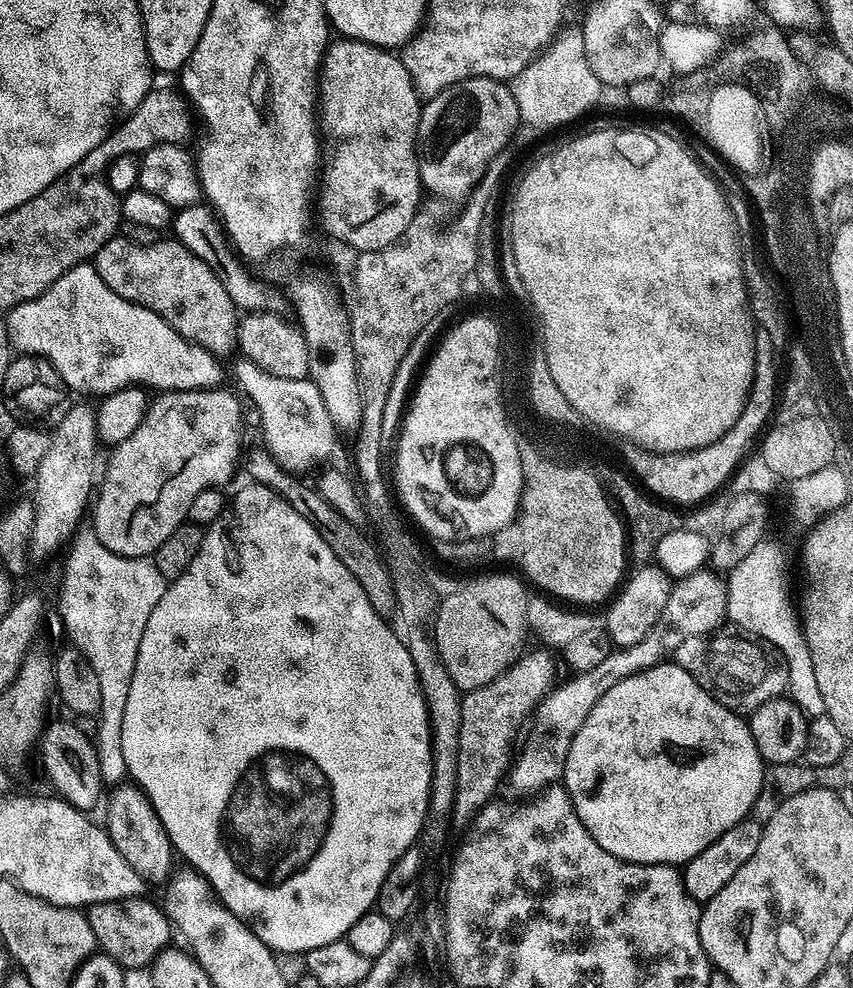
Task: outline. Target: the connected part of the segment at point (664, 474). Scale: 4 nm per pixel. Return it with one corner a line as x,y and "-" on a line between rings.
765,336
756,339
756,361
752,385
744,403
742,414
738,414
738,422
722,434
710,446
695,448
689,452
651,452
645,448
629,447
628,464
631,475
638,481
644,492
651,494
657,501
667,502
672,506
678,504
700,504
707,496
712,496
732,476
732,471
747,457
747,447
752,432
760,427
761,421
768,415
772,398
772,370
769,360
769,341

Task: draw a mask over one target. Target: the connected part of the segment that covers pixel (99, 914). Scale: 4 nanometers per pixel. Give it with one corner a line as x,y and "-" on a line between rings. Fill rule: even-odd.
135,896
122,901
93,904
87,909
86,915
103,955
112,956
125,970
147,969
156,956
169,947
168,939
174,936
173,925
164,908
159,903
151,904
148,898

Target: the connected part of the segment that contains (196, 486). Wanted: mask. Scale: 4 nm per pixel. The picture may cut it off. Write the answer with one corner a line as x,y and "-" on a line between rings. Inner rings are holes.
219,386
212,389
198,389
198,390
186,390
185,392
172,392
172,391
165,391
157,401
154,400
150,405
149,408
145,414
145,416
141,420
141,424
138,426
136,430
128,438
126,438
124,441
122,441
120,444
115,445
111,449
112,452
112,458
108,462
108,474
105,476
103,475
102,478
102,484
104,480
104,486
101,488
99,487
97,496
94,500
94,509
91,511
92,514
92,528
94,531
94,538
98,542
102,542
102,546
106,546
106,550
110,550
114,554
118,554
119,556
146,556
151,557
154,552
158,550
160,546
162,546
162,542
166,542
166,538
170,538
170,534
174,534
174,530
178,530
178,526
180,524
185,523
185,521
188,520
188,511
190,510
190,505
194,503
194,498
198,494
202,494
202,490
206,490
207,488
220,488
221,486
224,486
224,483
227,482
228,479
231,478
232,475
235,474
235,472
238,472
238,459
241,457
242,454
242,447
240,448
240,432
242,432
242,425
240,422
240,414
239,414
239,406
241,402
241,397
237,395
235,391
232,392
226,392
225,387

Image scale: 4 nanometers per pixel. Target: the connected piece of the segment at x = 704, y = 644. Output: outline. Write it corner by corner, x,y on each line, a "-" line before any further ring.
717,631
715,634
699,636
698,638
686,638
682,646
678,646
674,663
682,666
702,690
706,690
722,706
726,706
737,714
751,714
755,708
762,706
771,700
781,699
788,687
788,671
784,668
784,662
775,651
769,650
761,641
749,638
744,634
737,634
735,631

